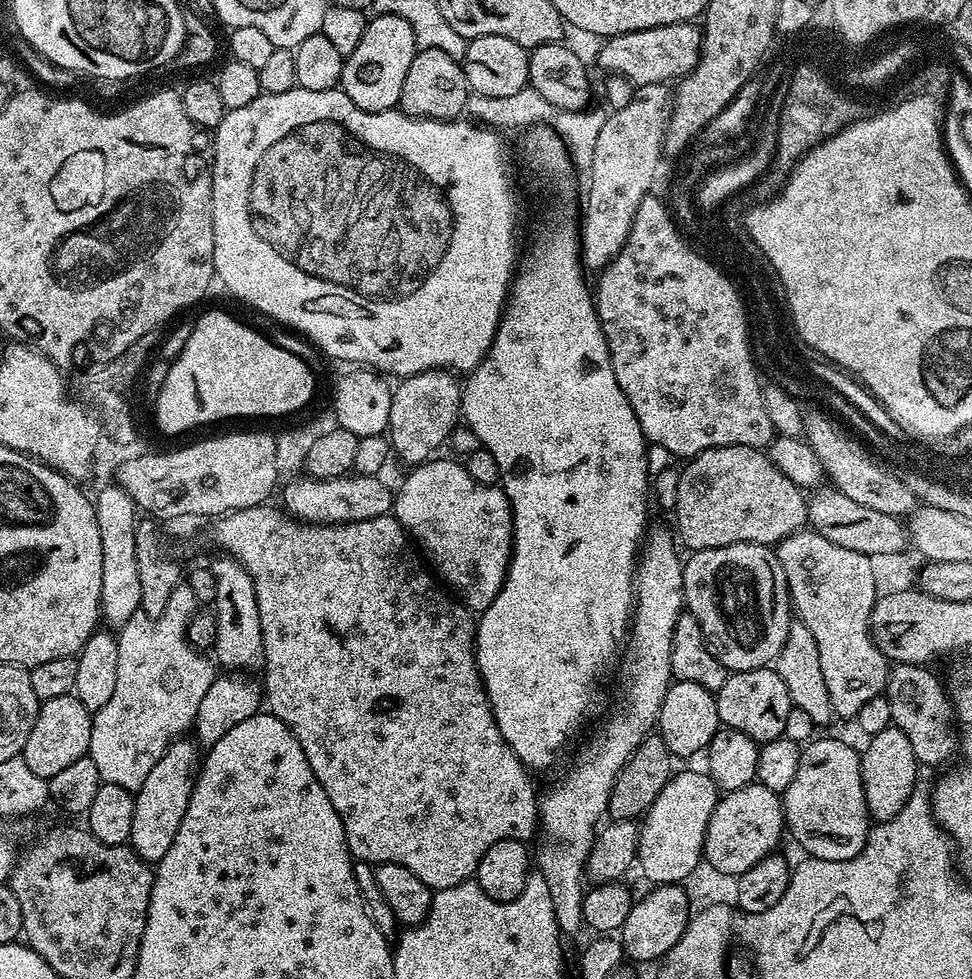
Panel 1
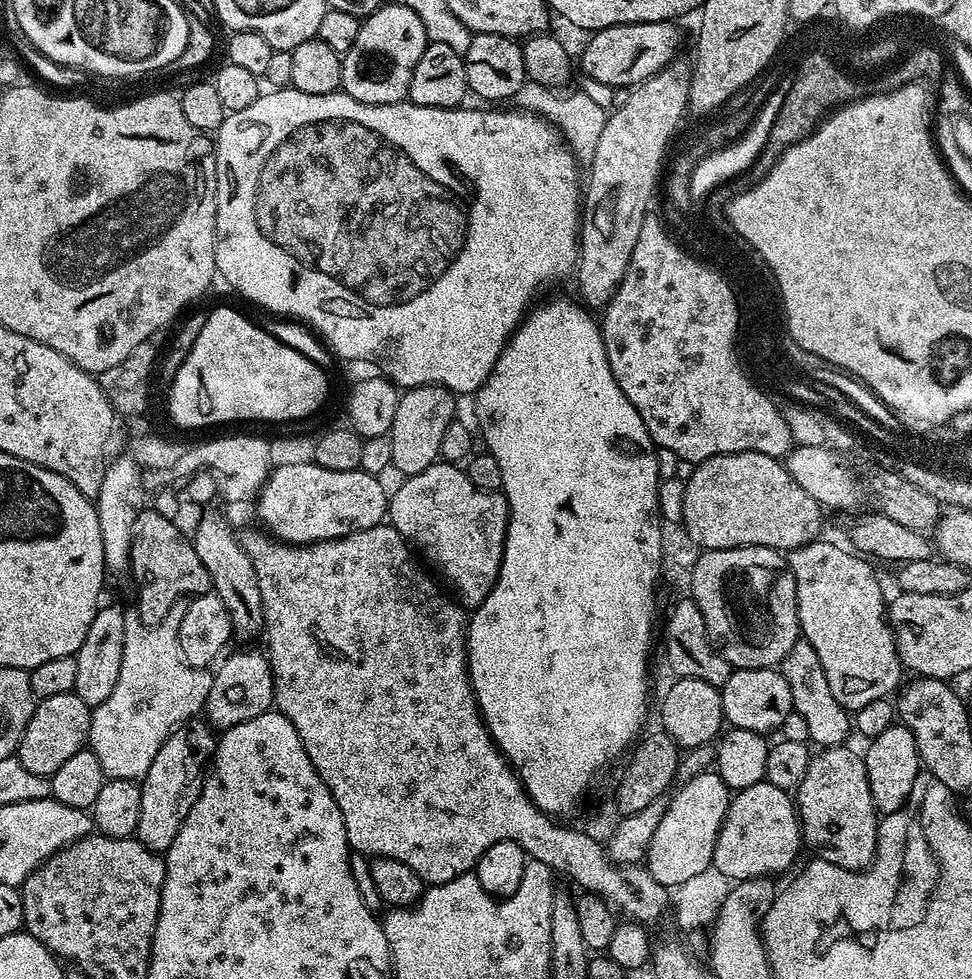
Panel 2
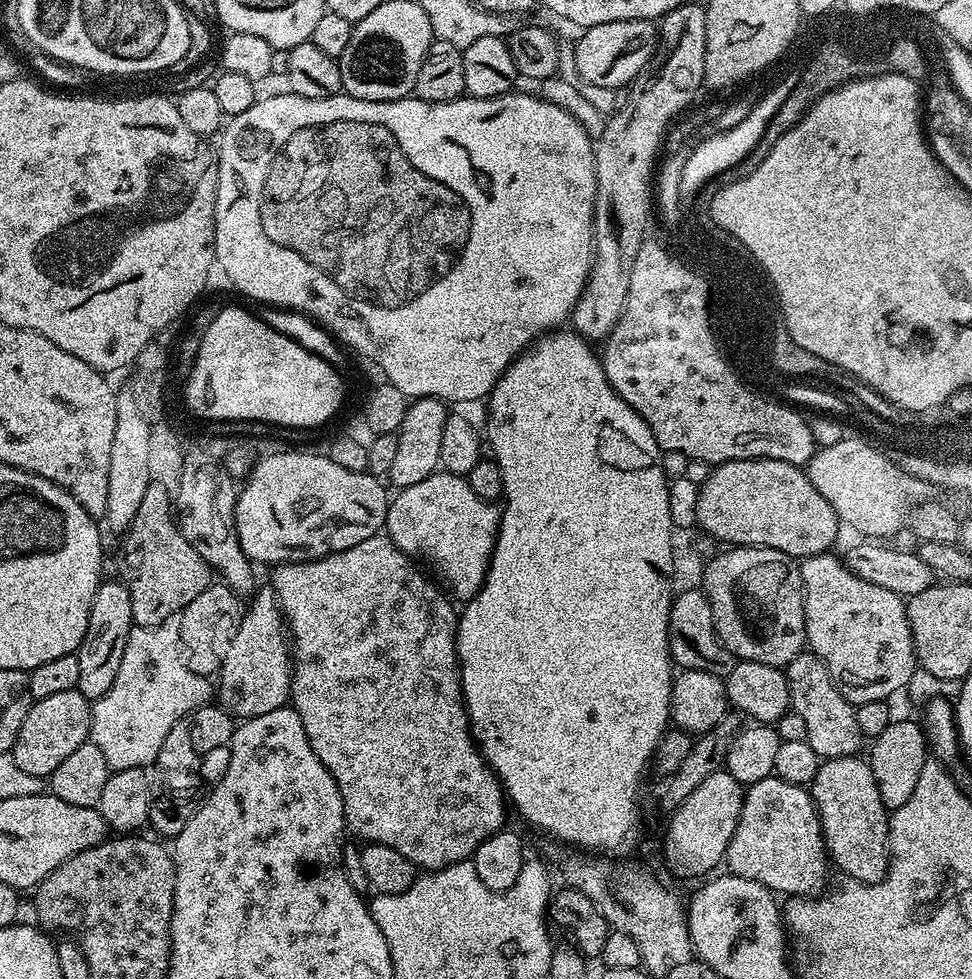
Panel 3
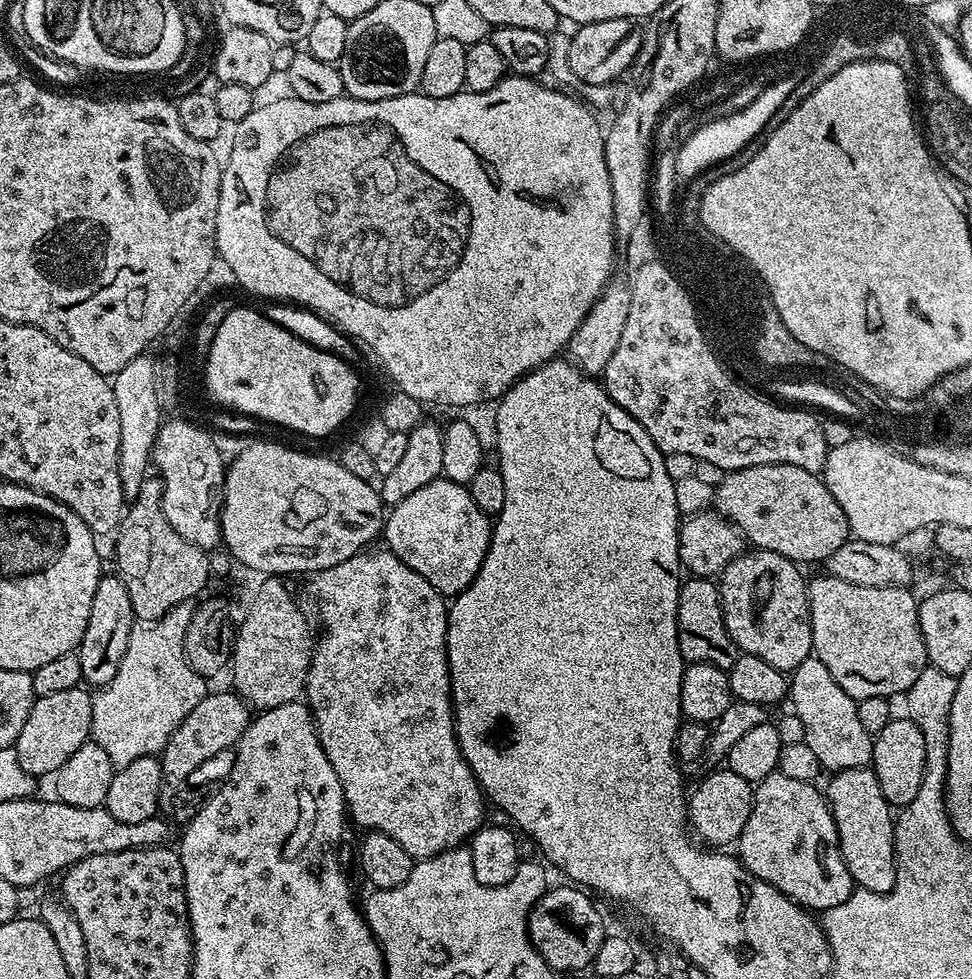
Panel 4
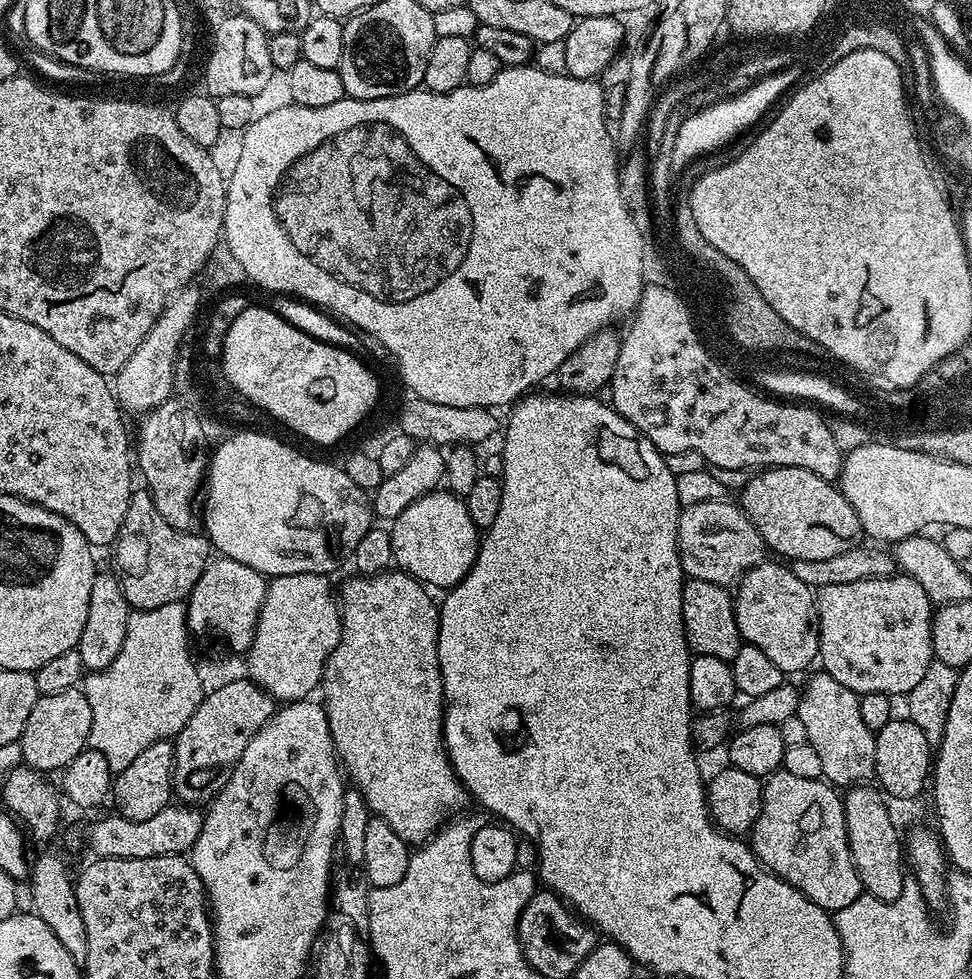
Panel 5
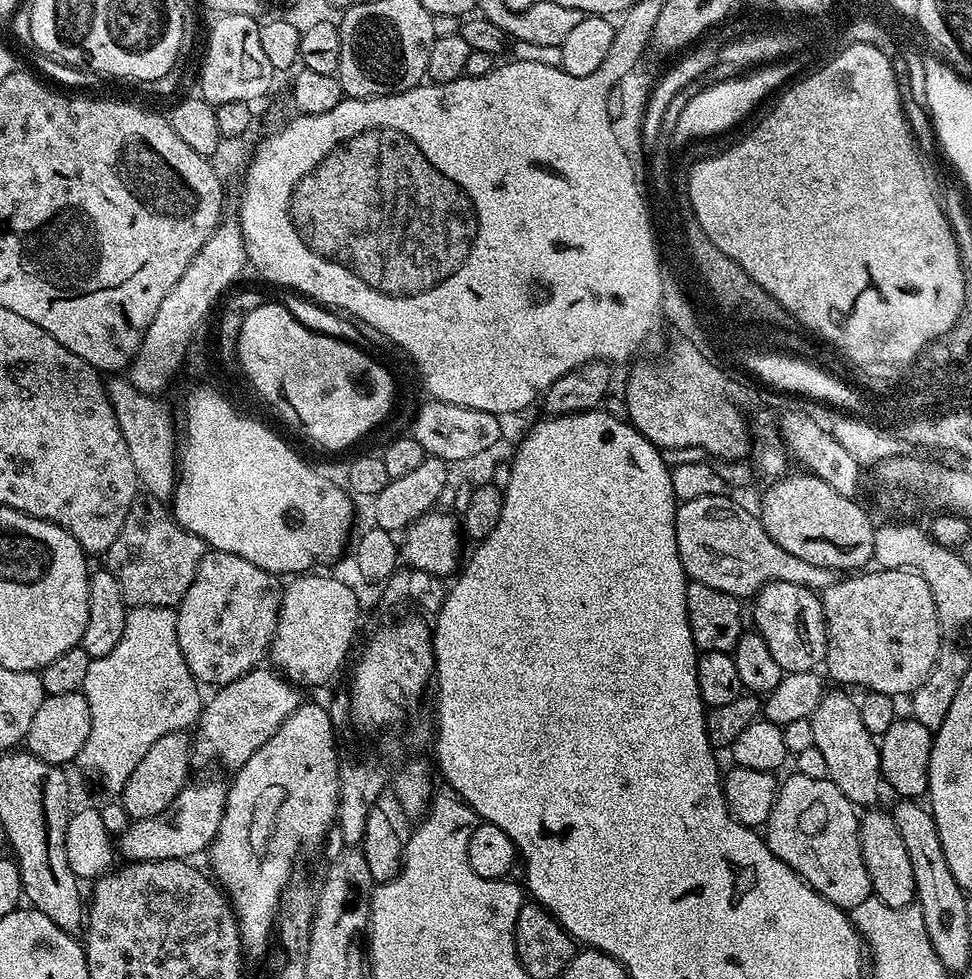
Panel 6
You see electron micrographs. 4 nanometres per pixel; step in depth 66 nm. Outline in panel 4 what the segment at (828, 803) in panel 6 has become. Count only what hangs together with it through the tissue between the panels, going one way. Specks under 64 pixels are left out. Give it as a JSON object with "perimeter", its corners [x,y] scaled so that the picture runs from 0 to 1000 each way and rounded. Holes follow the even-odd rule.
{"perimeter":[[[800,787],[793,789],[787,797],[777,802],[772,836],[767,836],[767,844],[759,859],[759,877],[766,889],[781,899],[787,899],[824,925],[865,923],[870,921],[870,917],[874,917],[879,909],[877,894],[874,889],[870,889],[870,880],[866,876],[862,848],[858,844],[849,810],[845,806],[843,809],[840,804],[838,800],[830,801],[817,795],[809,795],[809,791]]]}

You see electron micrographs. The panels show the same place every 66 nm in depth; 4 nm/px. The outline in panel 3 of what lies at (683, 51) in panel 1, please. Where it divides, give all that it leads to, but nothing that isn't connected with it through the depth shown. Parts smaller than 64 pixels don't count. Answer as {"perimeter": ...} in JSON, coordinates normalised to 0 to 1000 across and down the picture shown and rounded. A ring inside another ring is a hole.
{"perimeter":[[[669,20],[619,22],[615,27],[600,30],[596,36],[597,42],[588,53],[588,65],[593,68],[594,76],[613,90],[641,91],[649,87],[672,64],[677,53],[677,29]]]}

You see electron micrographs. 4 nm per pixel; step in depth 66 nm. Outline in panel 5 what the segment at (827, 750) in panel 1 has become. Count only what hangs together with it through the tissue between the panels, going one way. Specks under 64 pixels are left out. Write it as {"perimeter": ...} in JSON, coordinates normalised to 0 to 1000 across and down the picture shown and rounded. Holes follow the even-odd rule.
{"perimeter":[[[887,800],[873,804],[866,816],[874,872],[879,876],[886,908],[904,919],[920,921],[928,913],[932,898],[932,870],[928,865],[927,851],[922,851],[922,842],[918,839],[910,810],[904,804]]]}

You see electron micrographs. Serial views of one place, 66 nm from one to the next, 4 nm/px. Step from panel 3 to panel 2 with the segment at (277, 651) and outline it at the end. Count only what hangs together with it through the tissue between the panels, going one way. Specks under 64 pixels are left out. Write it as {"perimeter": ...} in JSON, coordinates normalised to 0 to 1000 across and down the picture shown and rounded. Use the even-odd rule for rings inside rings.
{"perimeter":[[[267,665],[243,666],[234,670],[225,675],[226,683],[218,686],[216,709],[210,718],[209,730],[222,746],[245,742],[245,737],[257,737],[257,733],[265,733],[265,729],[277,726],[282,719],[280,679],[275,669]]]}

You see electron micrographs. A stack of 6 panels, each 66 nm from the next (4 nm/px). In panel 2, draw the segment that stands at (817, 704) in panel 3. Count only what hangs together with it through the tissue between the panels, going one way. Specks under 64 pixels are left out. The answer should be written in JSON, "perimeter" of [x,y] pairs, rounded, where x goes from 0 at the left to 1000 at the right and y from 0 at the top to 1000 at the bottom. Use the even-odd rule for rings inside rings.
{"perimeter":[[[826,652],[813,660],[813,668],[800,680],[801,686],[809,693],[809,701],[813,701],[813,713],[815,714],[815,726],[825,729],[829,743],[833,745],[832,757],[845,765],[862,764],[869,759],[868,756],[879,744],[874,734],[873,724],[867,723],[858,713],[854,705],[854,697],[850,697],[850,684],[846,684],[846,676],[842,667],[833,656]]]}

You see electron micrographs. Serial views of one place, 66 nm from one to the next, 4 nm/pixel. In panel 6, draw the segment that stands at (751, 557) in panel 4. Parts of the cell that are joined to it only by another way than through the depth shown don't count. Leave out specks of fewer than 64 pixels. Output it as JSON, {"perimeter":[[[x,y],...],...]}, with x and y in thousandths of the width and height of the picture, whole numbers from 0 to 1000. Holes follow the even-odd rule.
{"perimeter":[[[792,594],[788,600],[783,601],[778,606],[776,612],[773,614],[774,617],[774,629],[772,625],[772,633],[776,636],[777,645],[781,646],[782,650],[788,656],[788,660],[792,660],[792,668],[796,668],[796,676],[800,676],[800,680],[807,685],[808,688],[812,686],[834,686],[843,683],[845,679],[849,677],[852,668],[852,645],[850,644],[850,635],[848,634],[848,614],[841,606],[836,605],[835,602],[829,599],[817,599],[817,594]]]}

